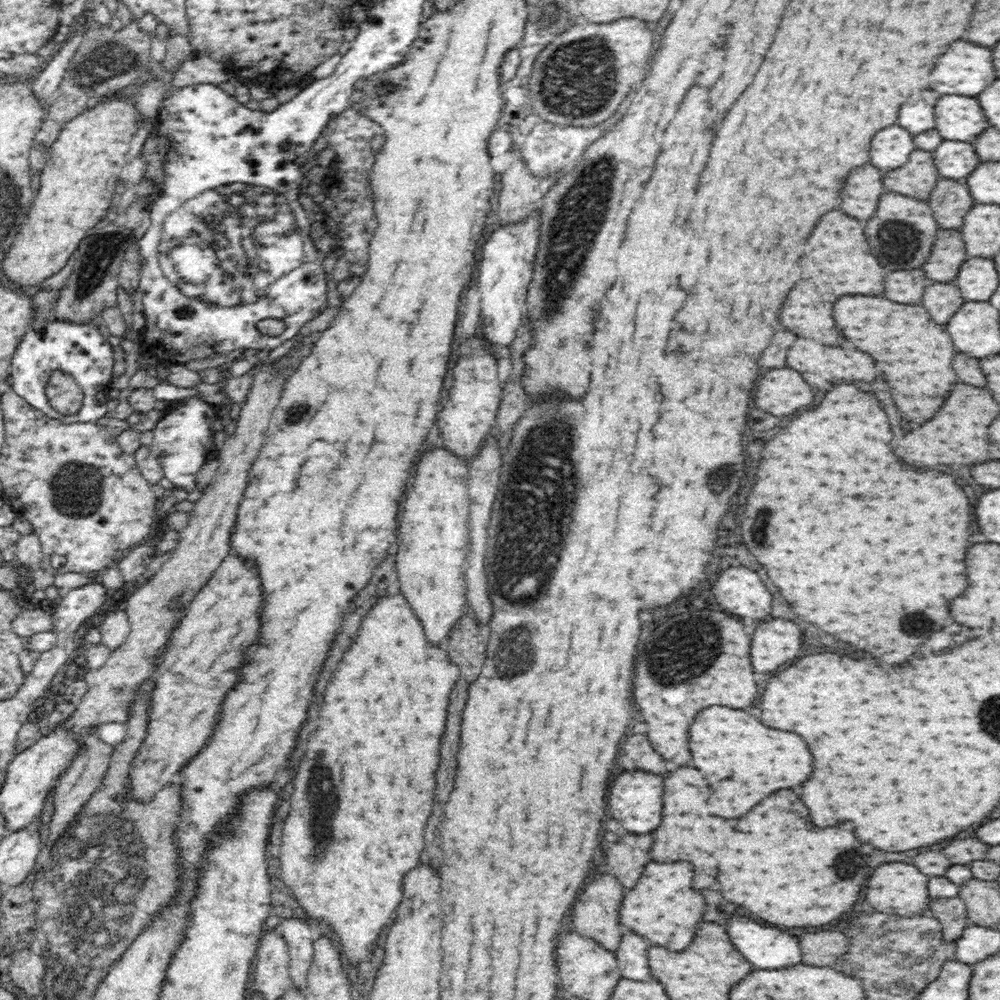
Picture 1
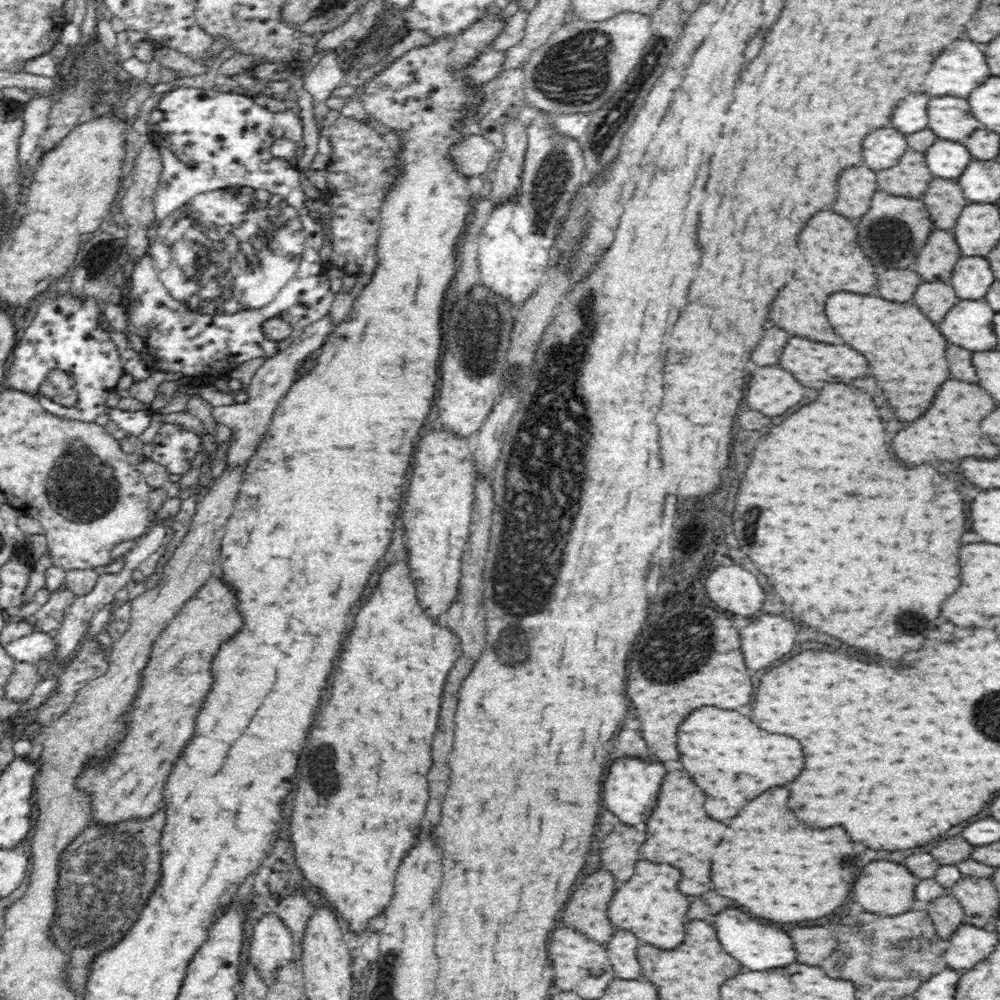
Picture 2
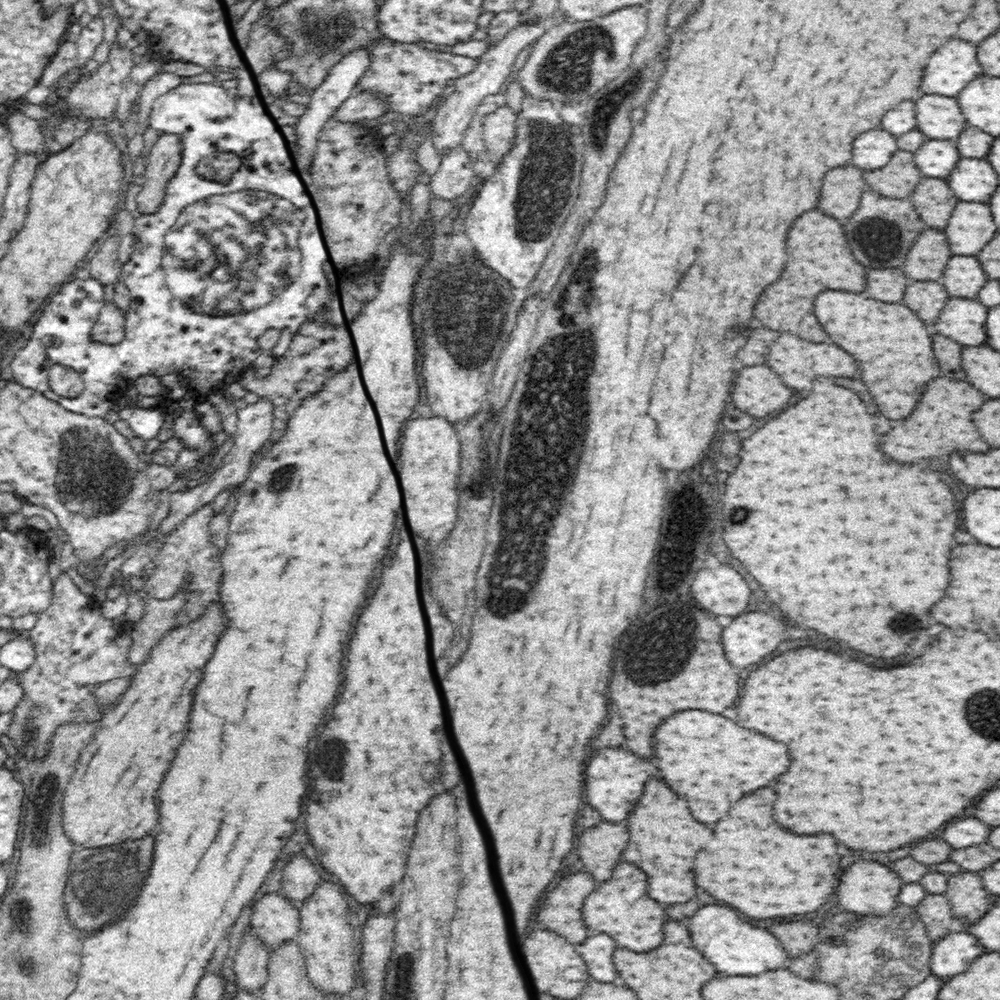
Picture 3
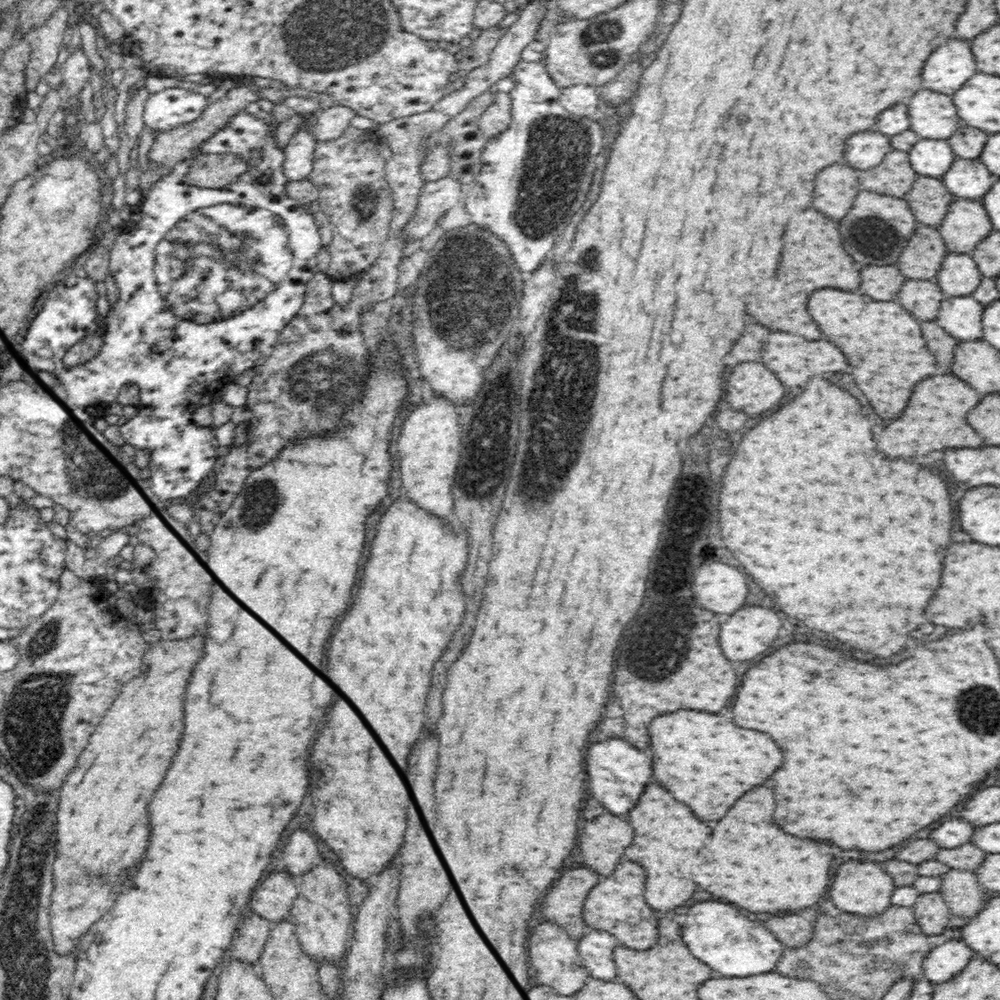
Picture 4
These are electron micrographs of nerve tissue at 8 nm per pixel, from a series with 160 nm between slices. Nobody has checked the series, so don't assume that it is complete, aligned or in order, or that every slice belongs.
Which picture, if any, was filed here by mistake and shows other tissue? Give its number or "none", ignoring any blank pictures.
none

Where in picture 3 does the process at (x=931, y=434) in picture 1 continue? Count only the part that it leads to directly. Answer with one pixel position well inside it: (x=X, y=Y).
(x=941, y=426)

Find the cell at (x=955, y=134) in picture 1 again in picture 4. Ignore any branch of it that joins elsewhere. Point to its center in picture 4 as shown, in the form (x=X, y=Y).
(x=932, y=115)

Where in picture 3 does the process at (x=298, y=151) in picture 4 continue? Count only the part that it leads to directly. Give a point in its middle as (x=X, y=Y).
(x=342, y=82)

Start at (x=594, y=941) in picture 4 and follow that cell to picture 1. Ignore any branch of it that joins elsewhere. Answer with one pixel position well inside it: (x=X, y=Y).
(x=631, y=959)

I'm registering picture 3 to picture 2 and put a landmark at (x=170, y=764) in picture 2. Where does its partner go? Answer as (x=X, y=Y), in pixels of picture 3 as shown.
(x=173, y=763)

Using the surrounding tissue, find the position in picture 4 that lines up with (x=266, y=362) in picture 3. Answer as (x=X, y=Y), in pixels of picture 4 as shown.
(x=254, y=368)

